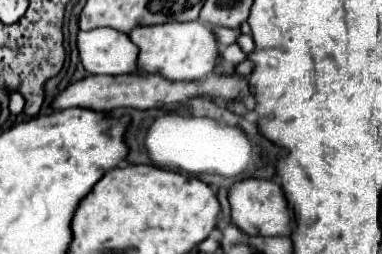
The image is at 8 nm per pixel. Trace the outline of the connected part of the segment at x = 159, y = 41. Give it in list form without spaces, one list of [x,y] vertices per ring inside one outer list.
[[[202,21],[192,23],[164,23],[150,27],[136,27],[130,31],[130,39],[138,45],[138,67],[142,73],[158,73],[172,81],[196,81],[214,73],[220,57],[218,37]]]

